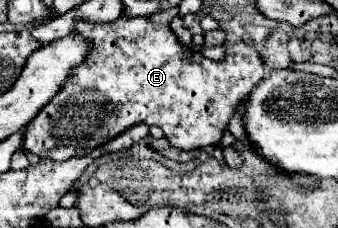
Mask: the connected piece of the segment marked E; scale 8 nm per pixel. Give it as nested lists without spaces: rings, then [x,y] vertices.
[[[119,17],[117,21],[107,25],[79,23],[75,27],[75,33],[85,35],[95,45],[87,61],[77,67],[67,79],[65,87],[29,123],[23,141],[27,151],[53,161],[65,161],[69,157],[85,155],[93,147],[107,143],[109,139],[137,123],[161,127],[169,143],[177,149],[189,151],[197,147],[217,145],[221,143],[241,99],[251,93],[253,87],[265,77],[265,61],[255,47],[247,43],[235,43],[227,47],[221,61],[213,61],[181,45],[167,23],[151,23],[147,17]]]

